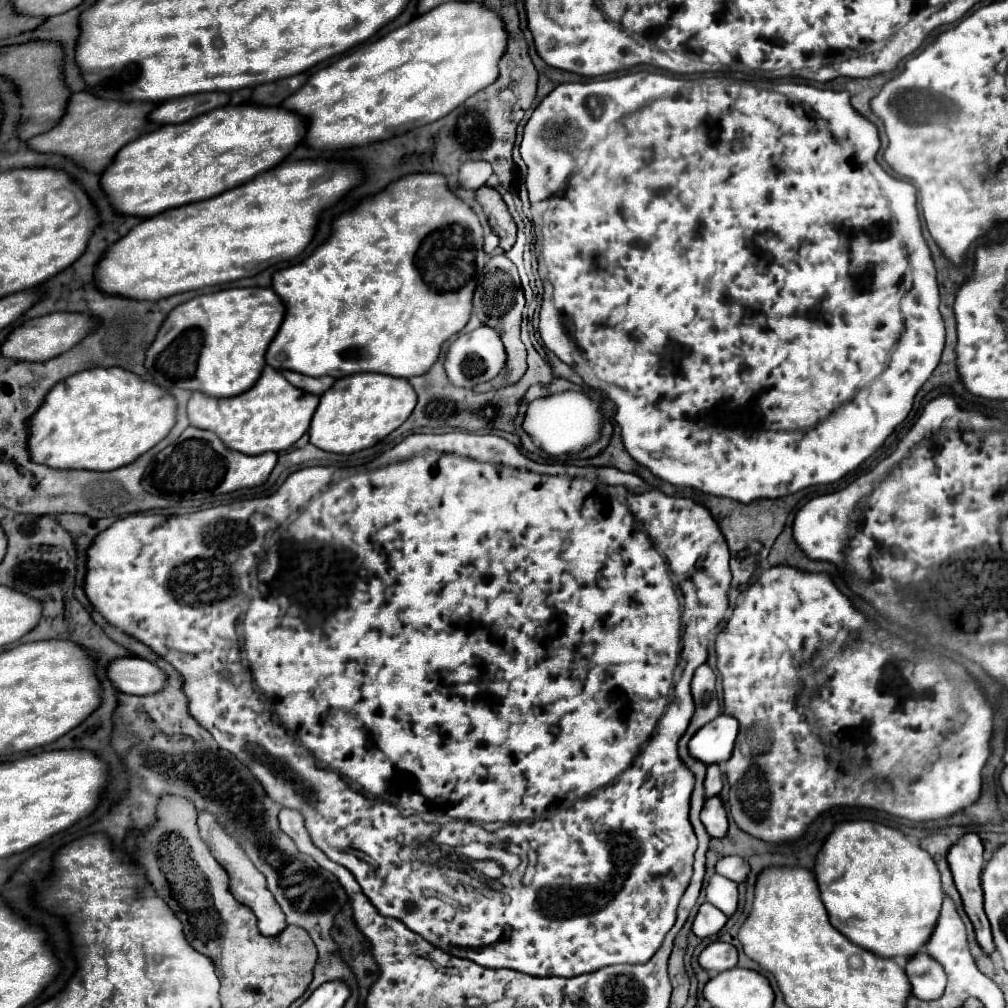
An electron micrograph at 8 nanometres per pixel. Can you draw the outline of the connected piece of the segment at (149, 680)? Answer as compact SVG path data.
M142 657L114 659L106 669L106 677L120 693L128 695L152 695L152 691L164 687L164 673Z

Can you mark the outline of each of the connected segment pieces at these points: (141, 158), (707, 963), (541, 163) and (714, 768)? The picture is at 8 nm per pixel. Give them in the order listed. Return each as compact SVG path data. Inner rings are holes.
M226 105L198 115L196 119L190 119L182 125L164 125L128 143L102 171L100 187L106 193L110 207L118 215L152 217L166 209L216 197L254 179L258 173L276 167L290 151L294 151L294 147L300 143L300 135L304 135L304 119L296 119L292 111L262 105Z
M710 943L700 955L698 955L698 965L708 971L710 975L718 975L726 969L736 967L738 961L738 951L730 943Z
M638 71L590 83L562 83L534 109L524 127L520 155L528 165L526 187L530 201L536 203L548 199L548 211L543 214L543 243L538 268L544 286L538 331L544 345L560 361L576 367L586 385L601 390L614 403L626 451L656 477L672 485L694 487L740 503L750 503L762 497L784 497L804 487L842 479L868 459L886 441L894 427L908 417L914 395L940 361L946 330L939 311L940 293L934 261L922 237L918 219L916 187L886 175L874 159L878 149L880 139L876 127L852 109L848 93L822 91L812 85L790 82L744 81L731 76L688 80ZM568 177L570 181L564 195L554 197ZM860 227L862 269L854 269L850 265L850 235Z
M716 763L708 765L704 787L706 787L706 797L718 795L722 791L722 771L720 771L720 765L716 765Z

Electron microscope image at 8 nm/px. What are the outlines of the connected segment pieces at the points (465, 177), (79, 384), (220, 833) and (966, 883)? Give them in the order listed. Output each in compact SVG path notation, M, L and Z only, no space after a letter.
M466 161L460 165L460 185L466 189L480 189L490 175L492 167L488 161Z
M122 367L86 369L56 383L48 393L40 411L32 417L28 447L36 463L56 469L92 469L112 471L136 461L140 455L158 445L176 423L176 399L154 381L144 381L140 375Z
M200 811L198 813L198 827L200 827L200 837L210 847L214 859L226 869L226 873L230 877L230 893L242 905L250 907L254 911L254 915L258 917L258 929L260 929L260 933L266 935L266 937L274 937L274 935L282 933L286 929L286 925L284 925L284 913L280 911L280 905L272 899L272 893L268 893L264 875L254 867L254 863L248 859L248 855L244 853L244 849L240 847L240 843L226 831L224 825L220 825L216 821L216 817L210 811Z
M966 833L962 835L948 851L948 865L950 865L950 871L954 875L954 883L956 883L956 889L960 891L962 895L962 901L964 901L964 909L974 925L974 931L976 931L976 937L978 937L978 943L980 947L986 951L986 953L992 953L994 949L994 943L992 943L992 933L990 933L990 923L986 919L986 913L984 913L984 899L982 899L982 887L980 887L980 875L982 875L982 841L978 837L978 833Z

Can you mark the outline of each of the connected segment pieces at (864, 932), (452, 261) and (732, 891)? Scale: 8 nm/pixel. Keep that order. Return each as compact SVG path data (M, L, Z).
M866 819L836 823L816 855L814 873L830 923L852 943L876 955L902 955L908 959L924 945L926 937L936 925L936 915L940 913L940 903L944 899L938 867L922 847L914 845L902 831L894 827Z
M414 173L414 175L406 175L406 177L390 183L376 195L362 199L356 209L340 213L332 223L332 237L324 245L320 245L308 259L274 273L272 289L276 291L276 295L282 297L288 311L286 311L286 319L284 319L278 335L274 337L274 341L268 347L266 363L278 371L290 369L290 371L300 371L302 375L332 375L334 379L340 379L340 377L346 377L352 373L368 373L368 371L384 373L384 375L392 375L392 377L404 377L404 379L428 373L440 355L442 343L448 341L452 335L460 333L470 319L472 297L474 297L474 289L476 289L476 273L482 271L482 267L486 263L486 253L484 253L482 245L484 245L484 231L478 221L478 215L454 191L450 191L444 175Z
M714 873L706 885L706 901L724 911L724 915L732 915L738 905L738 889L736 883Z

